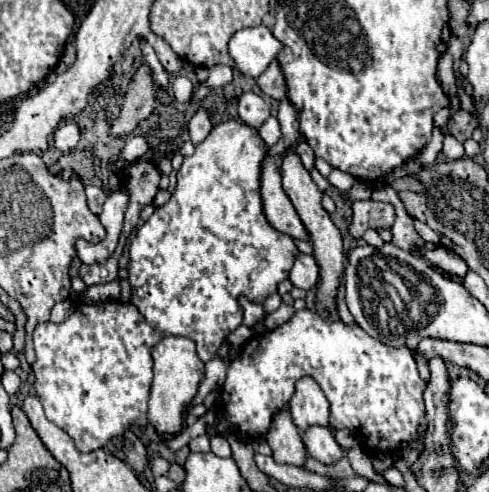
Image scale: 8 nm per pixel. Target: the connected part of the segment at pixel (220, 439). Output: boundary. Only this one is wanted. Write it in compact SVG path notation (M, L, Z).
M215 436L215 438L211 438L211 452L215 452L217 456L223 456L223 458L231 456L231 448L229 448L227 438L225 438L225 436Z

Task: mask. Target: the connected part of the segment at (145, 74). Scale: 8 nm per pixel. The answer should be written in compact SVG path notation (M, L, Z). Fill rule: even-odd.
M141 62L141 66L135 70L129 82L121 112L109 128L111 136L121 138L131 134L139 120L145 120L153 112L153 104L155 104L155 82L151 76L151 68L145 62Z

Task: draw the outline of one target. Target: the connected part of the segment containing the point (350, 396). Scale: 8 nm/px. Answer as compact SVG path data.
M297 310L285 324L265 334L255 334L249 338L241 354L229 362L227 380L221 392L221 404L227 420L235 426L235 432L241 436L259 440L265 438L271 426L271 420L277 412L287 410L291 396L295 394L295 382L301 378L313 378L325 398L331 404L331 426L335 430L351 430L363 444L365 452L375 458L381 454L391 454L407 448L409 442L419 452L425 450L425 430L427 430L427 412L423 402L423 392L427 382L419 376L415 356L407 346L393 348L375 338L371 338L359 324L343 324L341 320L329 320L317 310Z

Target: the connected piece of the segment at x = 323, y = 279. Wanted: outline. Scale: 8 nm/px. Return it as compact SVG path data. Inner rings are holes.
M287 150L285 158L283 158L283 166L281 166L281 174L283 174L283 190L287 192L287 196L291 198L303 226L307 228L307 232L311 234L311 244L315 248L315 260L321 268L321 276L319 276L319 292L317 292L317 308L321 310L335 310L337 302L335 302L335 294L337 294L337 286L339 286L339 276L343 274L343 262L345 262L345 252L343 252L343 242L341 242L341 234L337 230L337 226L331 222L327 210L321 206L321 196L323 192L317 188L317 184L311 180L309 172L305 170L305 166L299 162L299 156L295 150Z

